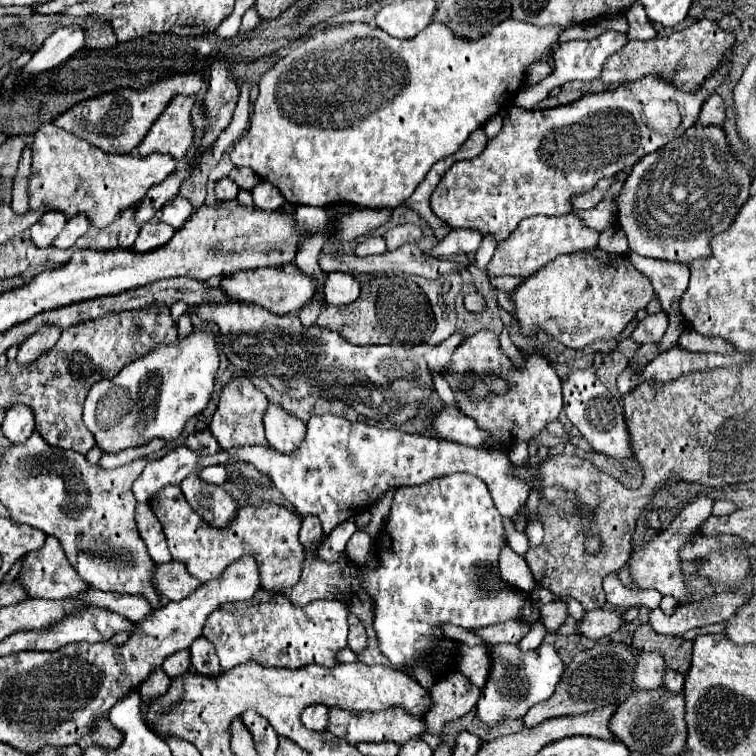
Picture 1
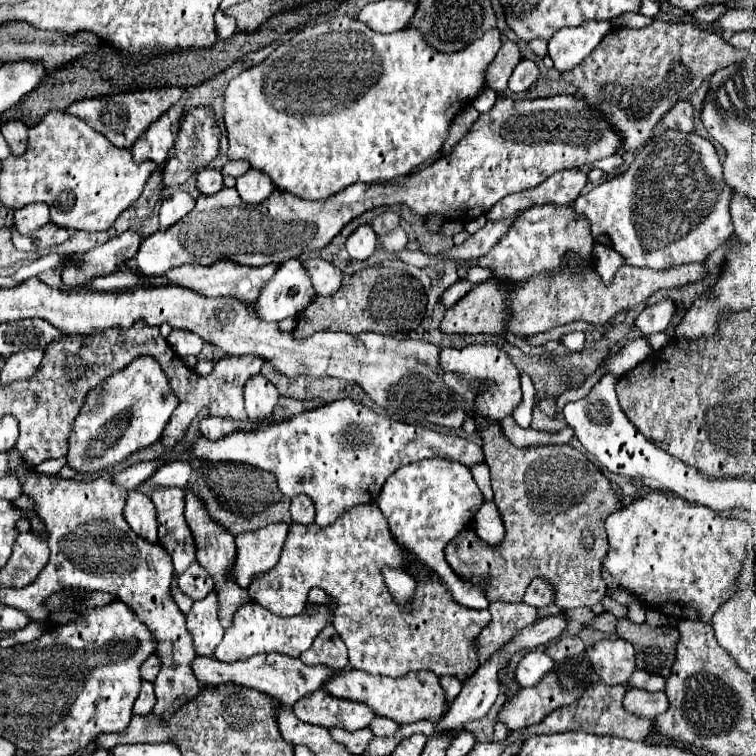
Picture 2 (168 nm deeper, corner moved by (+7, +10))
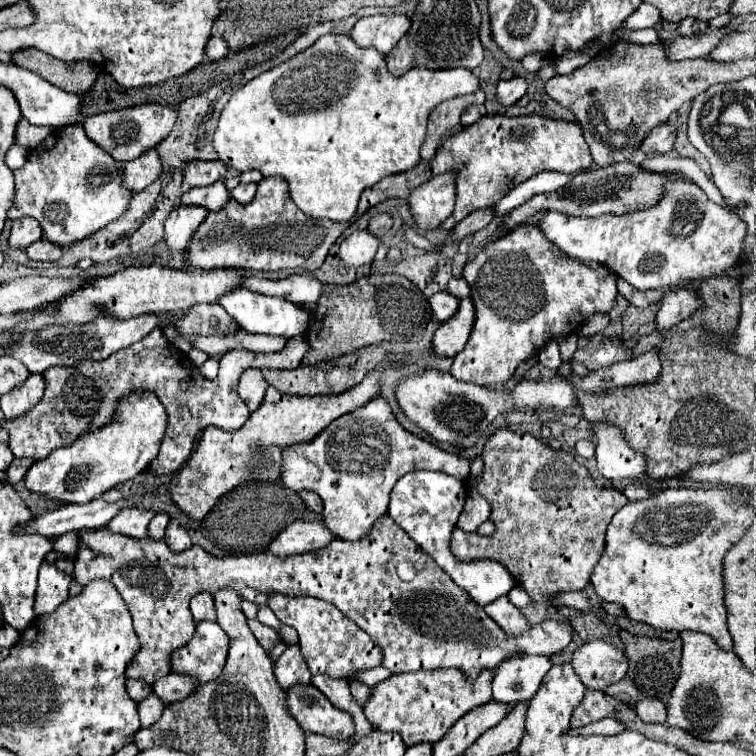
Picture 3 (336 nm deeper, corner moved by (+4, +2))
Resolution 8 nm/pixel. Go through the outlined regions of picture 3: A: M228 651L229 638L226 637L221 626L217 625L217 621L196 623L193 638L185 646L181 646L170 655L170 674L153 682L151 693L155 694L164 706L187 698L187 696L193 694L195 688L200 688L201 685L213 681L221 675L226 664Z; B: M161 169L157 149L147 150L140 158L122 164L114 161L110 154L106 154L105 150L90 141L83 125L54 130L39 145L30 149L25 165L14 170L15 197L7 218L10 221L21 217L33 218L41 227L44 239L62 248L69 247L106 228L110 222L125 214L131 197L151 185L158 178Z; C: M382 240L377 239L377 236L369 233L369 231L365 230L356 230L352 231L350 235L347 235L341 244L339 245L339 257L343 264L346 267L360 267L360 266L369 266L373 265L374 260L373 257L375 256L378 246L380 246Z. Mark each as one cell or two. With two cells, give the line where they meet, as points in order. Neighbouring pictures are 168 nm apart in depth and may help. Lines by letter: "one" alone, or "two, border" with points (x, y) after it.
A: two, border (170, 673), (187, 676), (195, 687)
B: two, border (123, 164), (120, 182), (133, 195)
C: one

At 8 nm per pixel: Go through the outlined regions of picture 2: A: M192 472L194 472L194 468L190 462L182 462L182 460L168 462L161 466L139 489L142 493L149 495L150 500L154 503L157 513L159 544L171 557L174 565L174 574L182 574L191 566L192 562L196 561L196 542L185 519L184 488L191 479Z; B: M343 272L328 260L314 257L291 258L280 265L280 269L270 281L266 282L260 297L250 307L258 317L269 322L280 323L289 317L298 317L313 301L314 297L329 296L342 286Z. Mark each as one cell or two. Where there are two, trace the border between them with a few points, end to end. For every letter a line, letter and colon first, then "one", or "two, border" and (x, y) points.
A: two, border (183, 489), (178, 485), (156, 485), (149, 492), (149, 495)
B: two, border (304, 258), (304, 266), (308, 270), (313, 289), (317, 294)

